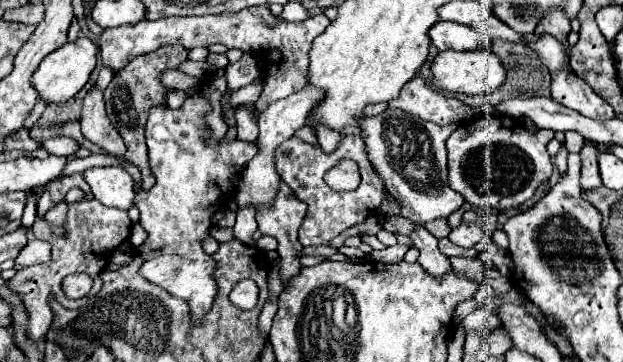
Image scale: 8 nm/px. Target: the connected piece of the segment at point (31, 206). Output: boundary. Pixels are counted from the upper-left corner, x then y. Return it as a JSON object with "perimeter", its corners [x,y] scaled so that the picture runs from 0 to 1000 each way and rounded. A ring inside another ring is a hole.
{"perimeter":[[[45,533],[42,577],[39,577],[39,594],[35,594],[35,627],[39,627],[39,633],[48,633],[48,627],[55,622],[55,605],[58,605],[58,555],[55,555],[55,544]]]}

